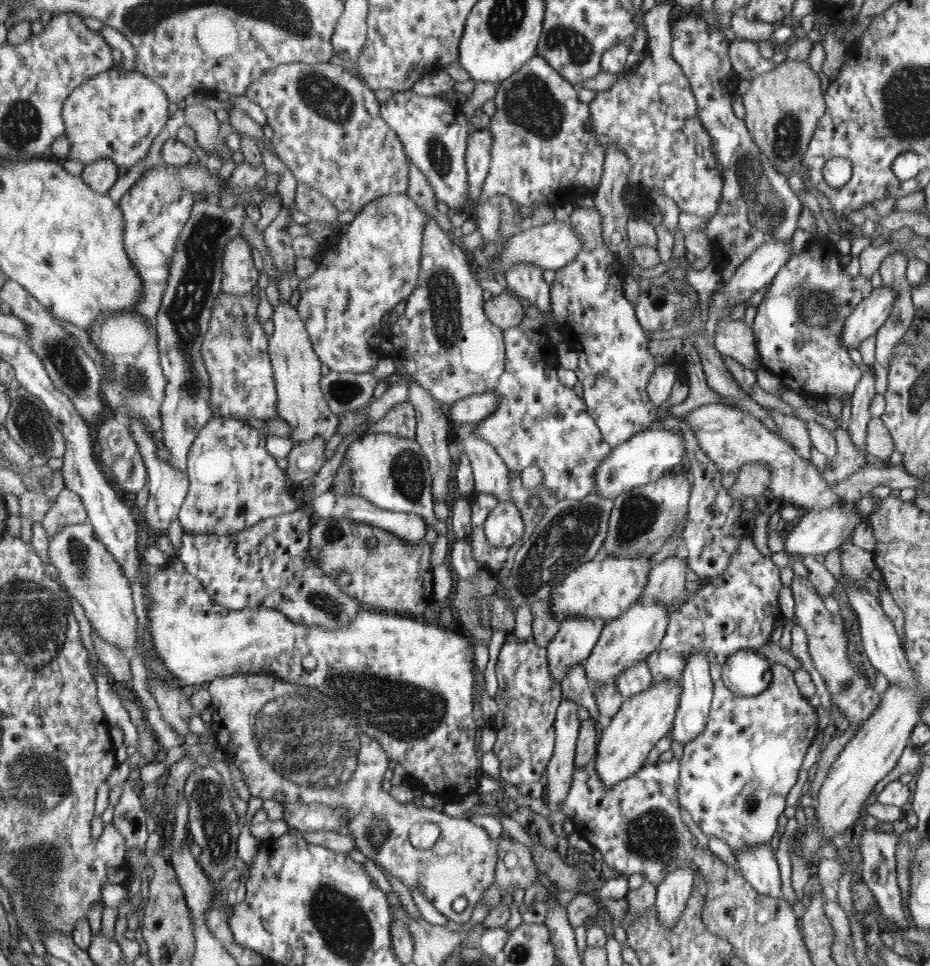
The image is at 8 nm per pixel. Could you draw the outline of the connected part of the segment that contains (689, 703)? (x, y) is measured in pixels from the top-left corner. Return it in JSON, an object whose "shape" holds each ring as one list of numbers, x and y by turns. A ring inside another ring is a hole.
{"shape":[[704,652,691,654,681,680,683,696,675,715,672,738,686,746,704,730,711,710,713,680]]}

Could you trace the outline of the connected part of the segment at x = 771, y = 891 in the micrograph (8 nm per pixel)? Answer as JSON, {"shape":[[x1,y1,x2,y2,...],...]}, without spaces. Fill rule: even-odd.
{"shape":[[764,842,760,845,744,845,744,848,734,851,734,858,740,866,742,875,760,894,765,894,771,897,782,898,782,881,780,880,780,870,778,863,772,851,770,842]]}

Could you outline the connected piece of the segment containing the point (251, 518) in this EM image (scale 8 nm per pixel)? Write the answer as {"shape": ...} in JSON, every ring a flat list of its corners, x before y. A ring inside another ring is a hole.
{"shape":[[213,416,191,447,187,476,189,490,177,519,185,534,236,534,264,519,296,511,296,502,286,492,284,472,266,452,266,436,262,438,260,432,246,421]]}

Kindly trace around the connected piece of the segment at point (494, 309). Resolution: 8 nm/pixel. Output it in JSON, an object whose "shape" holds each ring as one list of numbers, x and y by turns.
{"shape":[[513,291,502,292,485,301,484,314,503,331,519,325,525,316,520,297]]}

